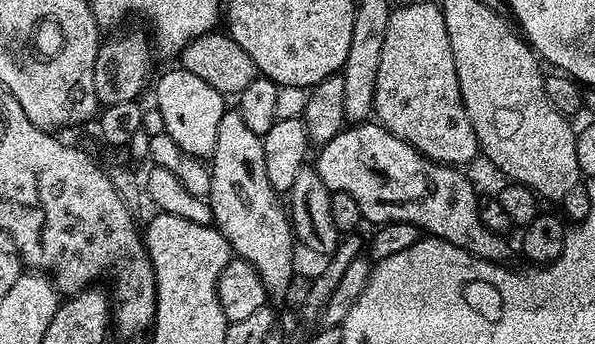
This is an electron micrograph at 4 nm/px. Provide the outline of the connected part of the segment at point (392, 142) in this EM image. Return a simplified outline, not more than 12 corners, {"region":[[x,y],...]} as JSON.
{"region":[[378,123],[326,141],[313,168],[364,222],[413,223],[510,262],[462,168]]}

